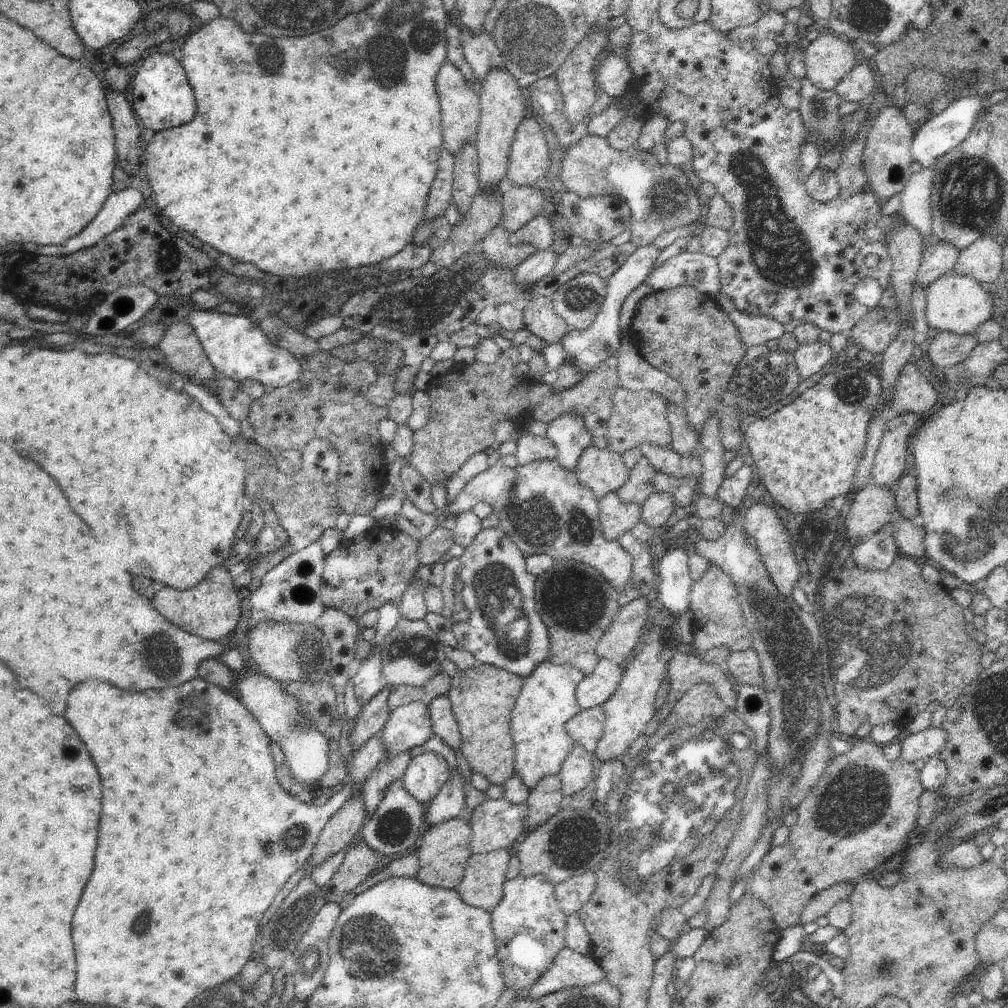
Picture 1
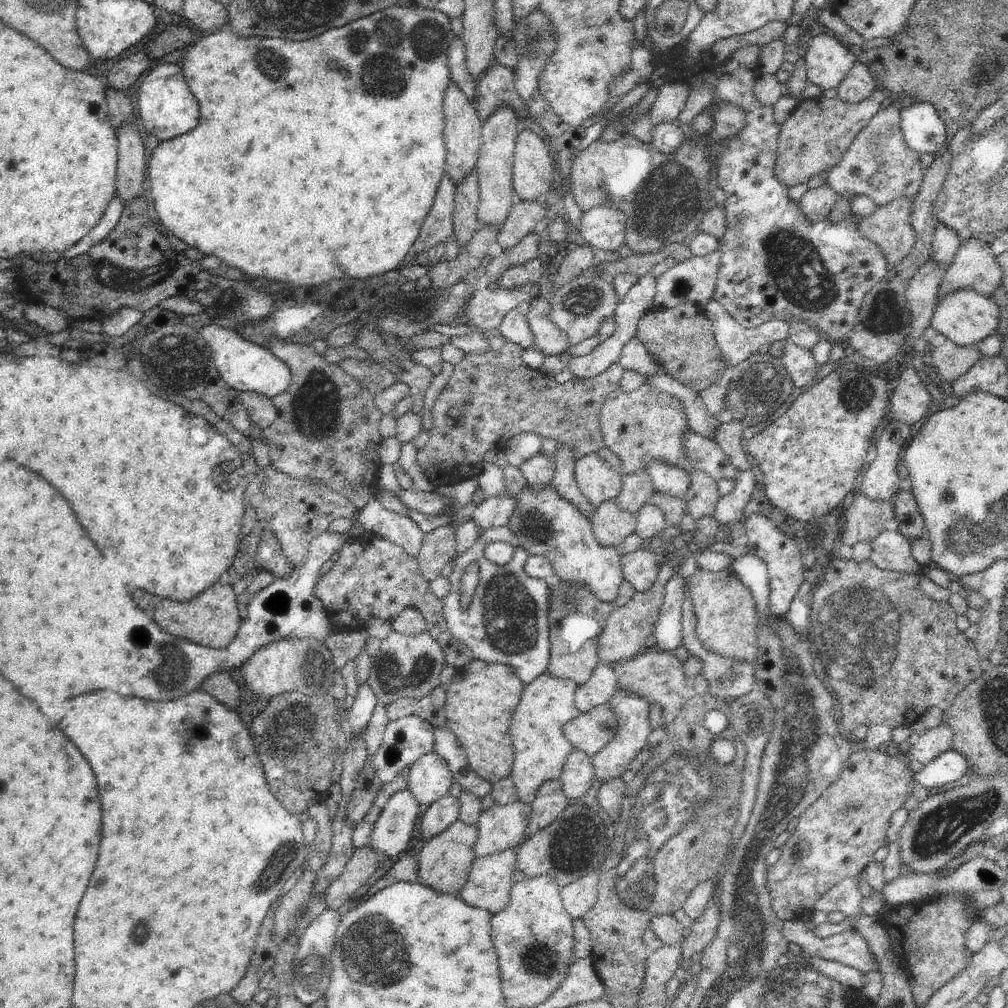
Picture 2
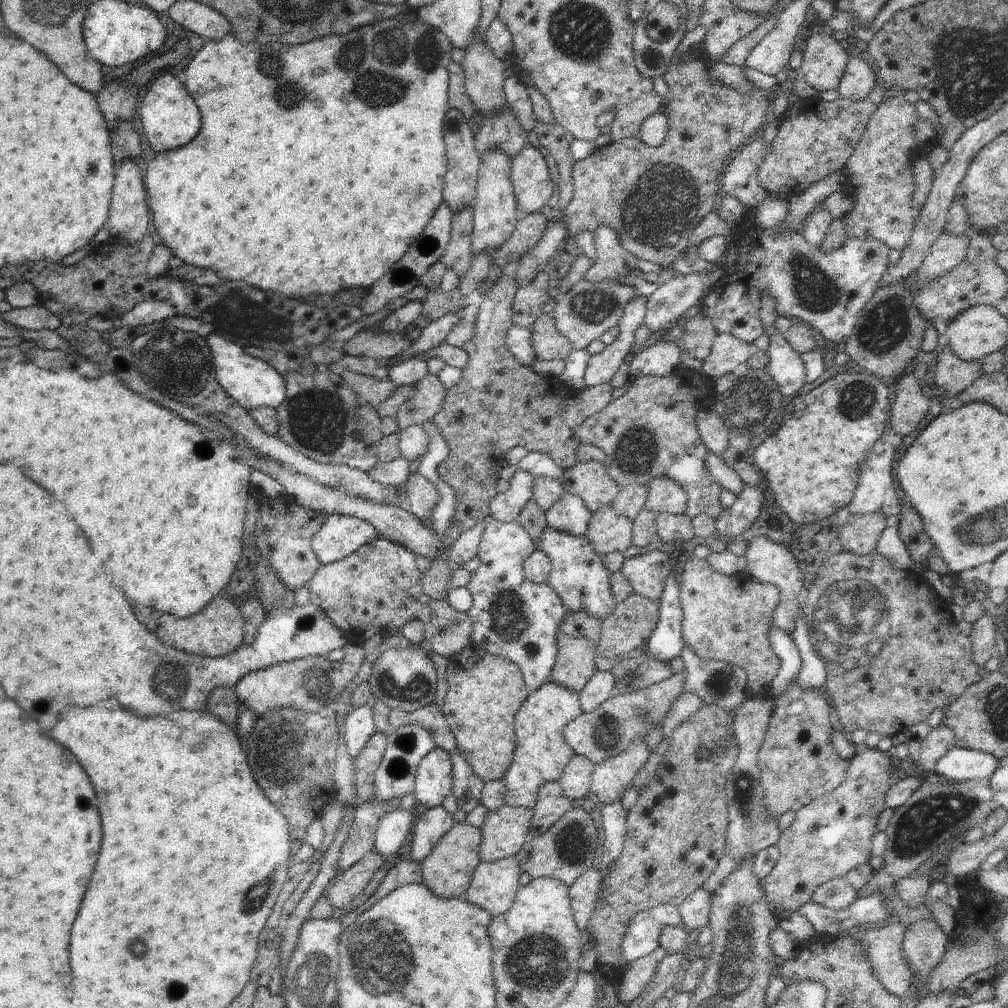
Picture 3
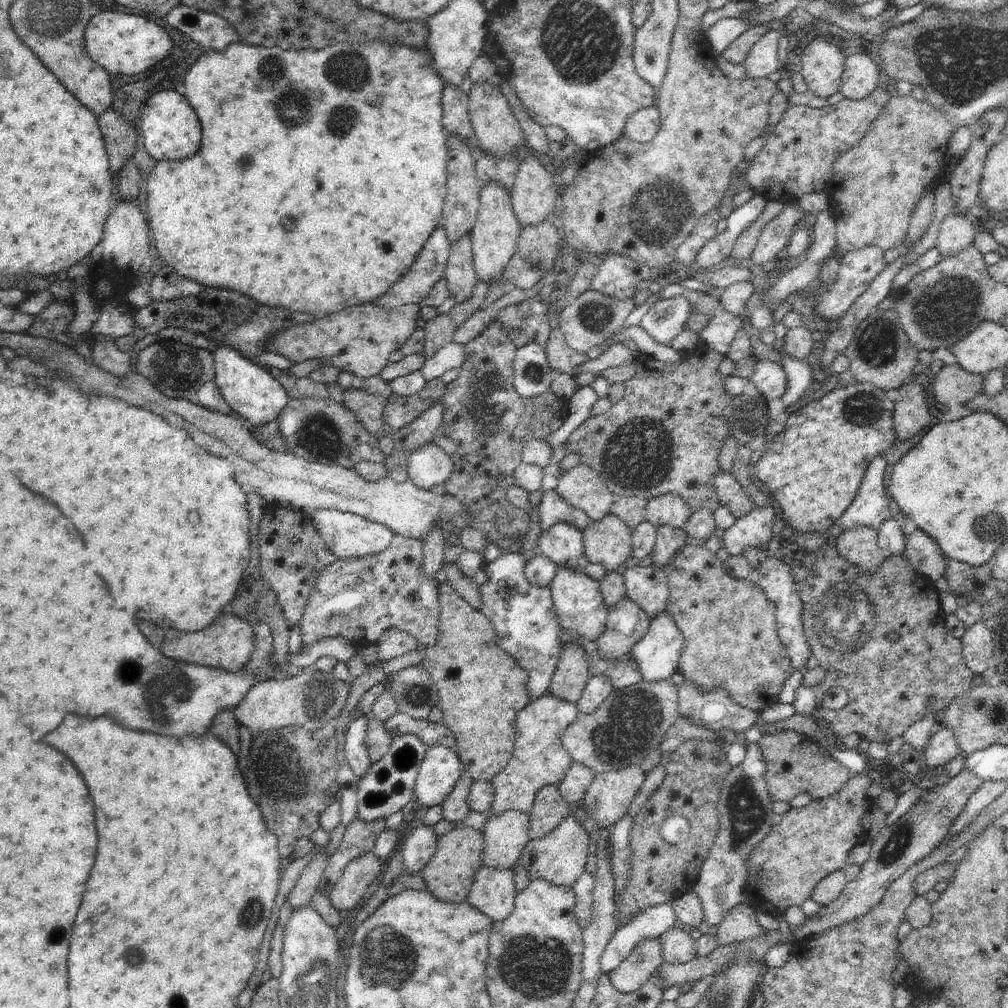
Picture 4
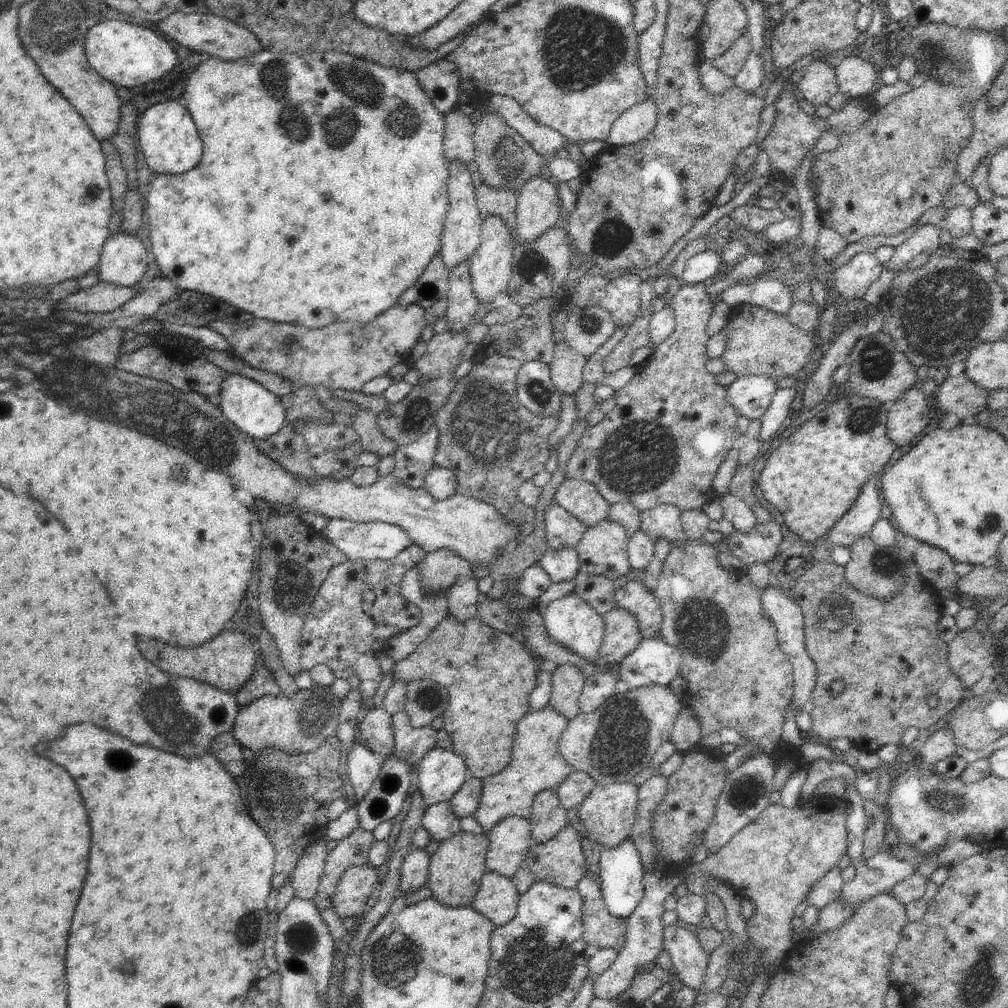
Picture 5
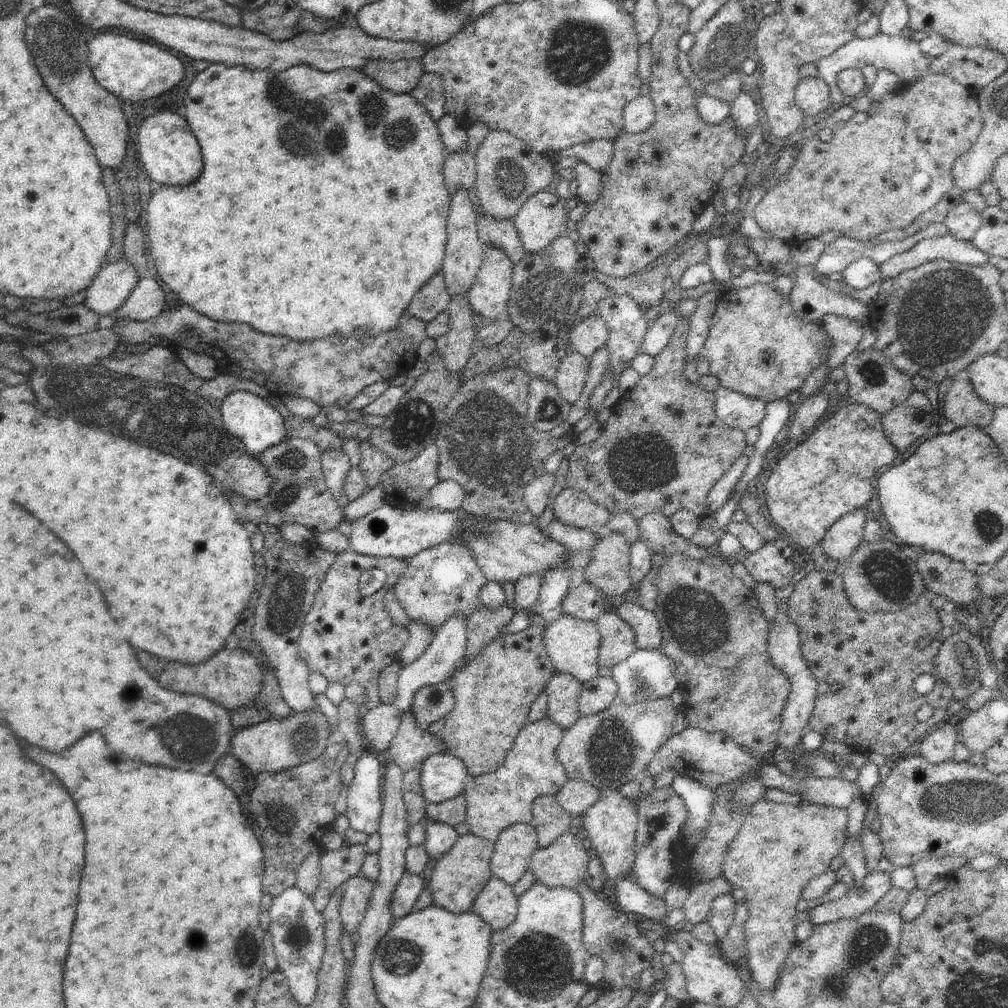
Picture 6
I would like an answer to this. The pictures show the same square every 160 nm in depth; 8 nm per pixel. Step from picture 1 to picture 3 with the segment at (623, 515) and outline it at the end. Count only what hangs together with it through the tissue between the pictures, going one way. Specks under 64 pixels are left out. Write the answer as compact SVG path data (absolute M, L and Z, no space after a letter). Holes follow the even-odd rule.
M602 506L592 513L586 539L594 552L603 558L616 550L624 552L632 546L633 522L624 516L614 514L612 506Z

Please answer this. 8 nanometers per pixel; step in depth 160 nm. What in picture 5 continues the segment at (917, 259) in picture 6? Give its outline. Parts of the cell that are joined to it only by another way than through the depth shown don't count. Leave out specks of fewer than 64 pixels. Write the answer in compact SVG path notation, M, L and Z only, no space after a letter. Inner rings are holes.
M924 225L908 240L905 240L902 245L895 247L894 256L883 264L883 268L892 270L896 274L906 269L906 266L910 264L910 260L914 260L918 254L931 255L940 248L938 234L939 230L935 226Z

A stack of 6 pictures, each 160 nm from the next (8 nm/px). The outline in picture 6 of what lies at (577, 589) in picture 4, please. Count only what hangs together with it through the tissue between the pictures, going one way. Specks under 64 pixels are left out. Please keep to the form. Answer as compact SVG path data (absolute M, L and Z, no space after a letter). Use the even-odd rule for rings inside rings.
M560 613L560 616L554 618L545 628L546 652L556 672L575 676L582 684L596 678L602 672L597 661L600 643L601 636L594 621L585 621Z

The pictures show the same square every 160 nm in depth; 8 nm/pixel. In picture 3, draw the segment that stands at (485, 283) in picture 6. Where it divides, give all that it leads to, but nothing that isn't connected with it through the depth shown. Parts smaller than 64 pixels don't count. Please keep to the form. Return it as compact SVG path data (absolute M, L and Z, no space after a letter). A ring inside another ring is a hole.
M488 150L481 157L476 190L471 241L473 257L478 257L484 250L488 250L491 254L498 251L498 248L504 246L504 242L514 233L520 219L511 182L511 161L508 154L504 154L502 150Z

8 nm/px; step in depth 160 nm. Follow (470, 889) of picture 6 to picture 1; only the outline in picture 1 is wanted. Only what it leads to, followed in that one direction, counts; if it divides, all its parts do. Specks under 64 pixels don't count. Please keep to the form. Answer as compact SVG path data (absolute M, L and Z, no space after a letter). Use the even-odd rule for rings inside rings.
M458 817L442 821L433 827L430 826L424 833L422 845L416 850L419 858L419 871L415 879L431 887L456 889L463 879L468 859L472 854L469 847L471 830L471 822Z

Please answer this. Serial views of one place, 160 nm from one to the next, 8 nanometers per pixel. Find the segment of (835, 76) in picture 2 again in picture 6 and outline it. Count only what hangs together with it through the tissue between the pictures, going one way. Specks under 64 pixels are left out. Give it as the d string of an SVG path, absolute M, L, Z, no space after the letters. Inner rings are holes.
M820 76L801 79L795 90L794 100L805 116L829 113L833 104L830 98L830 87Z

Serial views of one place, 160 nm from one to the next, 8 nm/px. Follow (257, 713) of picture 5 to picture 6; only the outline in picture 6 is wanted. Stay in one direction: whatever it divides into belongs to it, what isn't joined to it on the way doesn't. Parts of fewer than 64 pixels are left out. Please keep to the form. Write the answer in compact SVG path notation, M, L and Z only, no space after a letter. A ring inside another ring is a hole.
M318 709L306 713L291 714L288 719L268 719L260 724L242 729L233 735L231 753L244 766L247 773L258 776L260 772L276 774L318 758L329 745L328 723Z

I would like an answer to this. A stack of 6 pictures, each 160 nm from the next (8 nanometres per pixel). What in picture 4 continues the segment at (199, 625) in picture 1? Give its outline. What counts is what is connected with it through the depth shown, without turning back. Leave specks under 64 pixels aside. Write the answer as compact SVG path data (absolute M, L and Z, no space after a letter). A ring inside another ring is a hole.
M223 613L203 631L195 633L168 630L166 642L162 642L162 654L169 659L189 665L223 669L231 673L240 672L250 661L255 647L253 624L234 614Z

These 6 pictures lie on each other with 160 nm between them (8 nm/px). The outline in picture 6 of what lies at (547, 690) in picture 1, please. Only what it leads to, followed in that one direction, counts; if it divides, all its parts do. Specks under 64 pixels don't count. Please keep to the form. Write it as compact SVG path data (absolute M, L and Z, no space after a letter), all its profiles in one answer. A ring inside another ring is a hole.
M546 715L517 734L504 764L491 773L469 778L465 784L467 811L465 823L474 836L496 842L500 834L516 823L529 823L533 802L540 795L556 796L569 780L567 772L555 755L565 730Z

